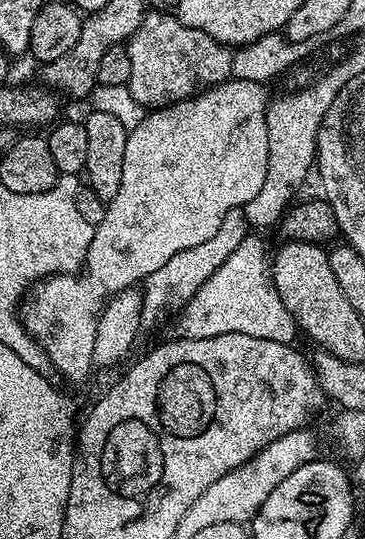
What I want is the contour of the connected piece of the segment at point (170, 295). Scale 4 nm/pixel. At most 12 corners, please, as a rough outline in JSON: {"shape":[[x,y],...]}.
{"shape":[[243,208],[142,282],[142,322],[173,317],[250,234]]}

